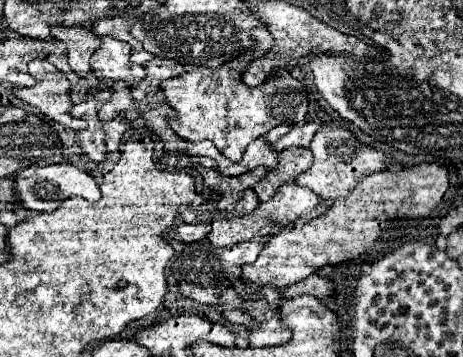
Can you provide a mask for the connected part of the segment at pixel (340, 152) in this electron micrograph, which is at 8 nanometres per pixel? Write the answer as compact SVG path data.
M323 127L315 133L309 149L315 155L315 161L311 169L305 175L299 175L297 185L309 187L315 191L321 199L339 199L353 191L353 187L367 175L381 171L387 167L387 153L373 149L365 143L361 143L349 129L345 127Z

